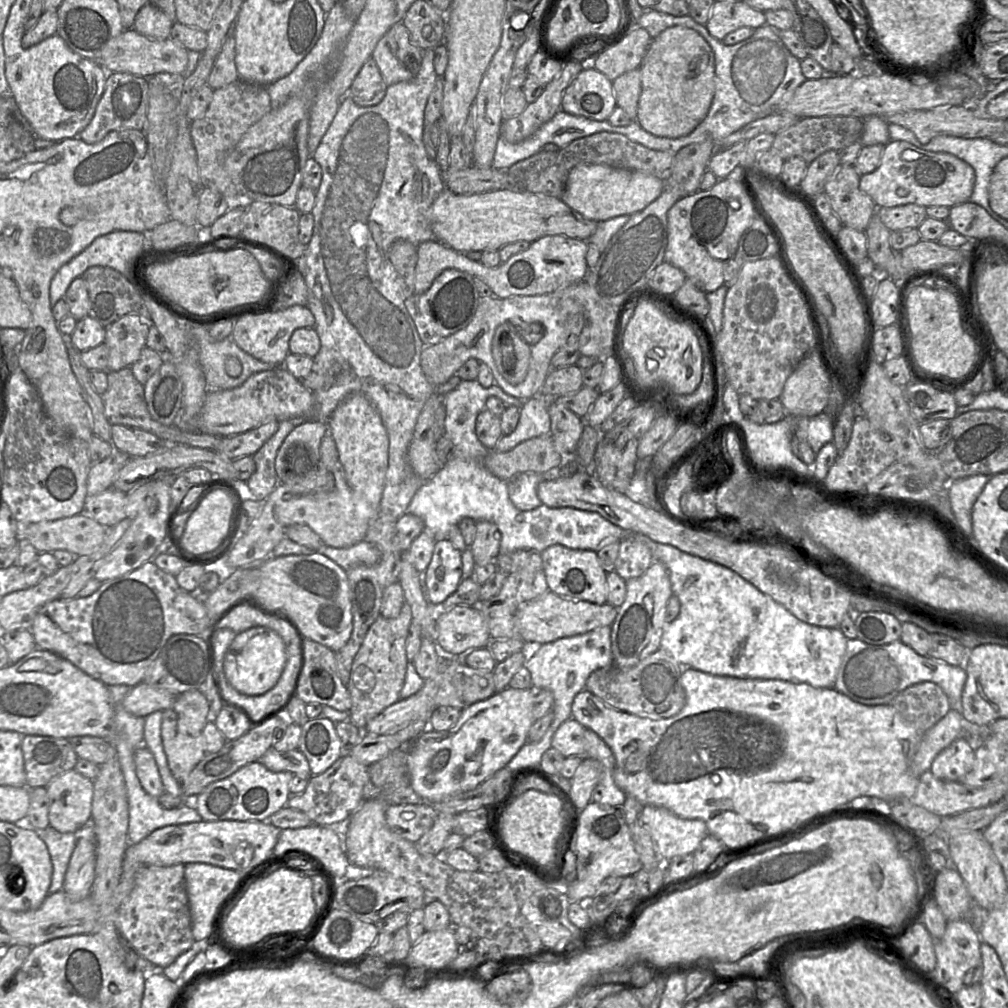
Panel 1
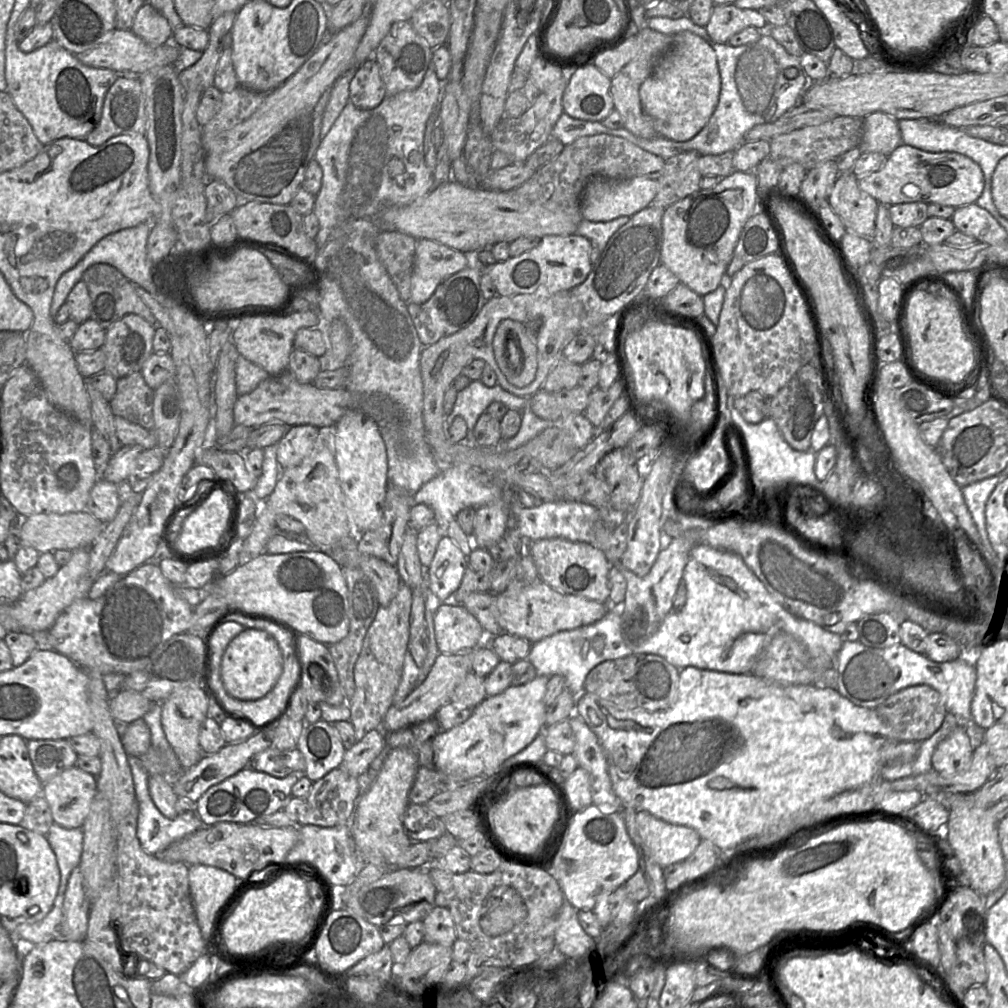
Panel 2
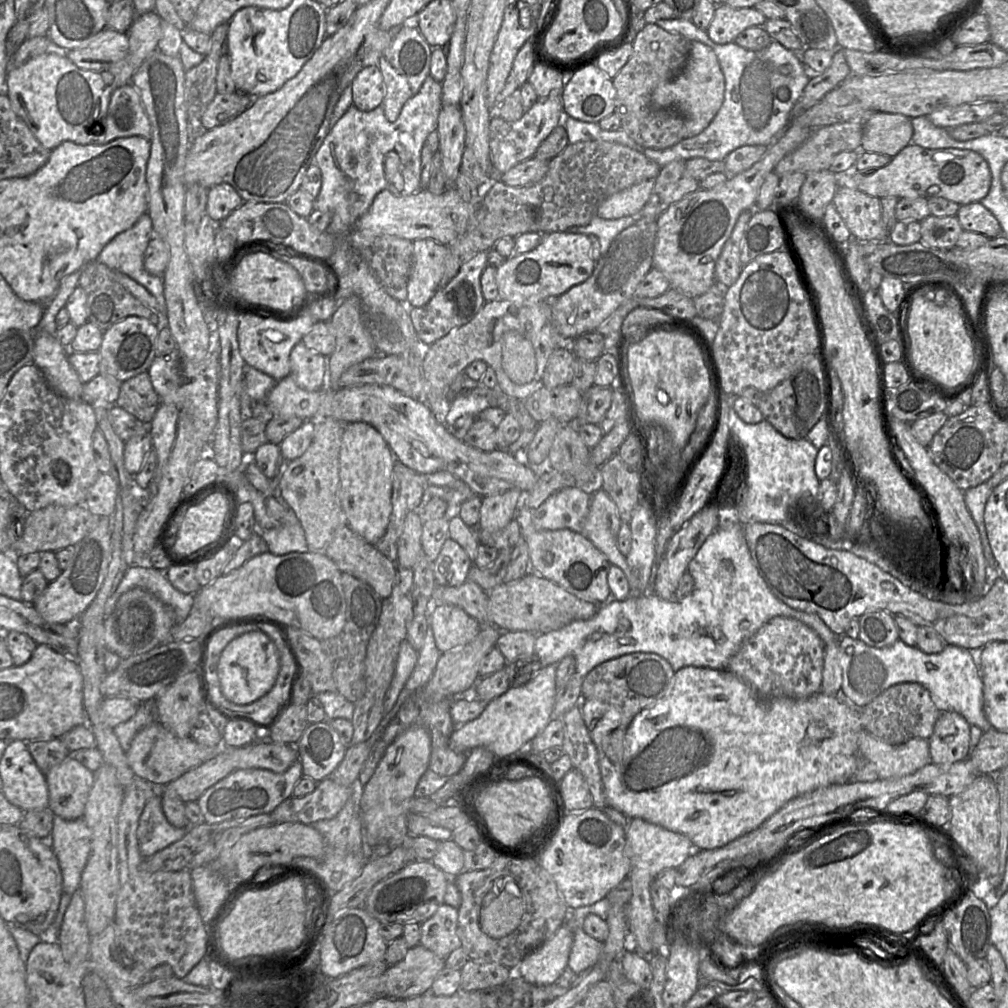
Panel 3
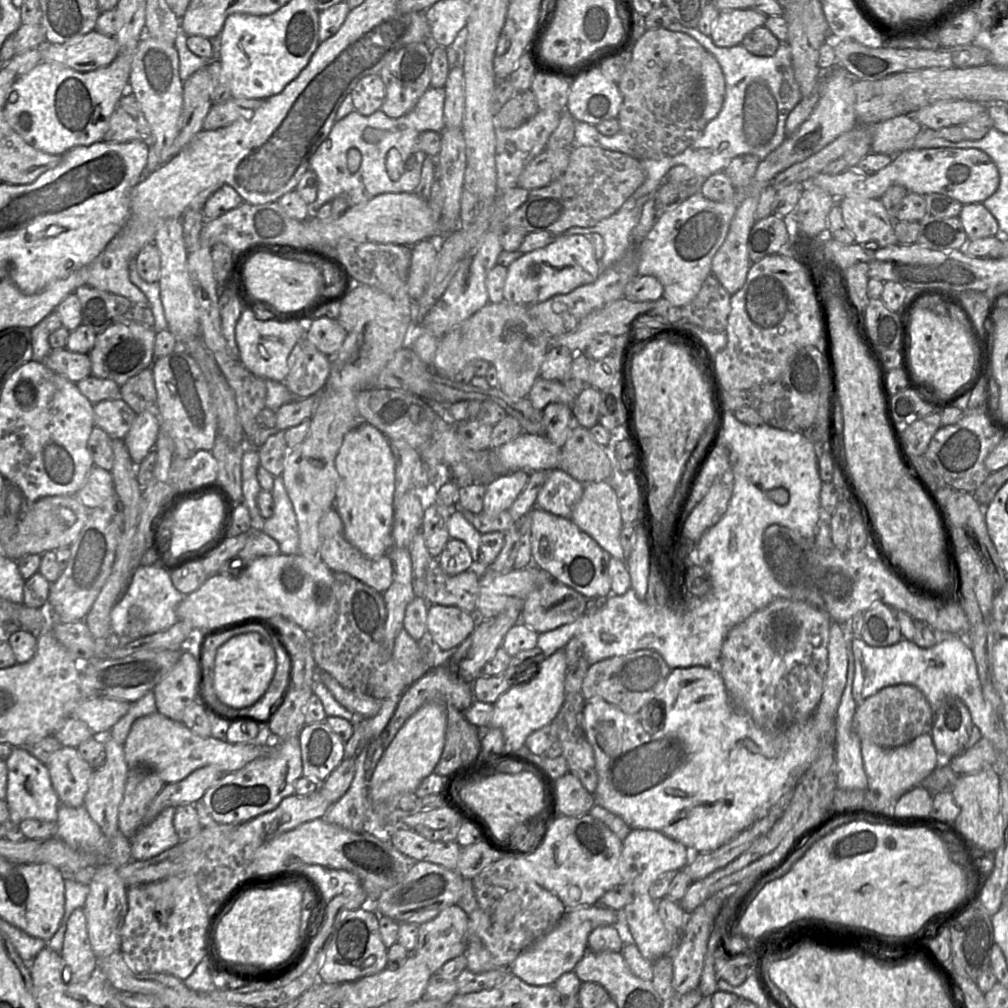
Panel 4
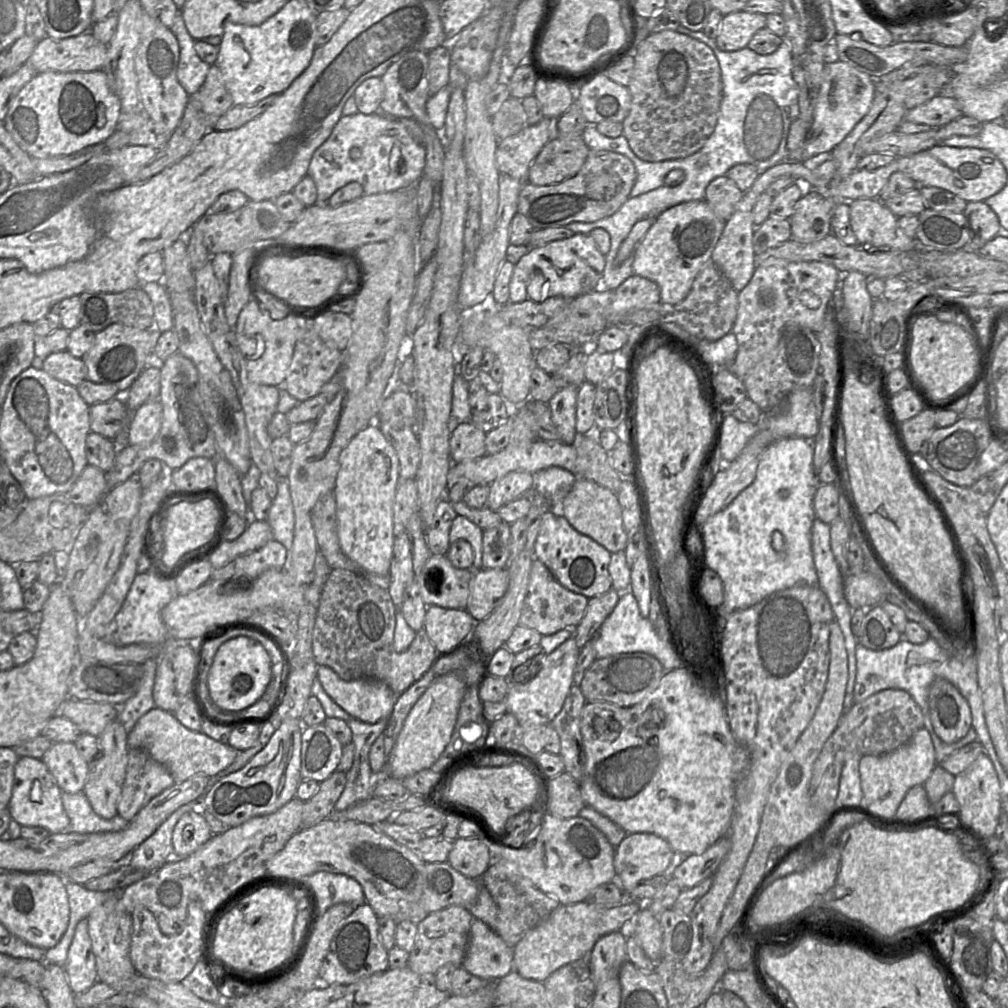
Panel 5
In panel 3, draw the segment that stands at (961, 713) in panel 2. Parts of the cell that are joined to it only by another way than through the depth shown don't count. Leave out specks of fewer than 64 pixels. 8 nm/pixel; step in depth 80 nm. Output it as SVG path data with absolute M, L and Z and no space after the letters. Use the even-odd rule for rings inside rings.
M839 636L839 662L842 668L842 693L858 707L864 707L889 687L900 683L919 683L930 693L931 699L940 712L954 711L961 714L970 725L979 727L983 732L992 729L983 710L983 683L980 669L975 664L966 648L946 645L940 653L926 654L917 646L909 646L900 639L892 645L875 648L865 644L860 639L849 636Z

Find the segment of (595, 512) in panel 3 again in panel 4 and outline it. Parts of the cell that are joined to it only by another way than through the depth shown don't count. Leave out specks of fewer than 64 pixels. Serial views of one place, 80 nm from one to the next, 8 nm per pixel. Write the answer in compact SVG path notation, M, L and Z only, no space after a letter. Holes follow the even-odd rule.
M609 481L585 484L580 500L572 509L570 519L580 530L593 538L611 557L625 561L623 548L620 544L623 523L617 496Z

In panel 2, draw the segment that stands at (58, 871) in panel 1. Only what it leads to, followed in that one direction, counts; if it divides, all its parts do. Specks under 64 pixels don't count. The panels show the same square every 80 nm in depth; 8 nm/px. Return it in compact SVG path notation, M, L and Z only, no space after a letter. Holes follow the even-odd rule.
M53 823L46 834L60 871L60 883L54 905L62 908L69 876L79 866L83 851L82 828L66 829Z

